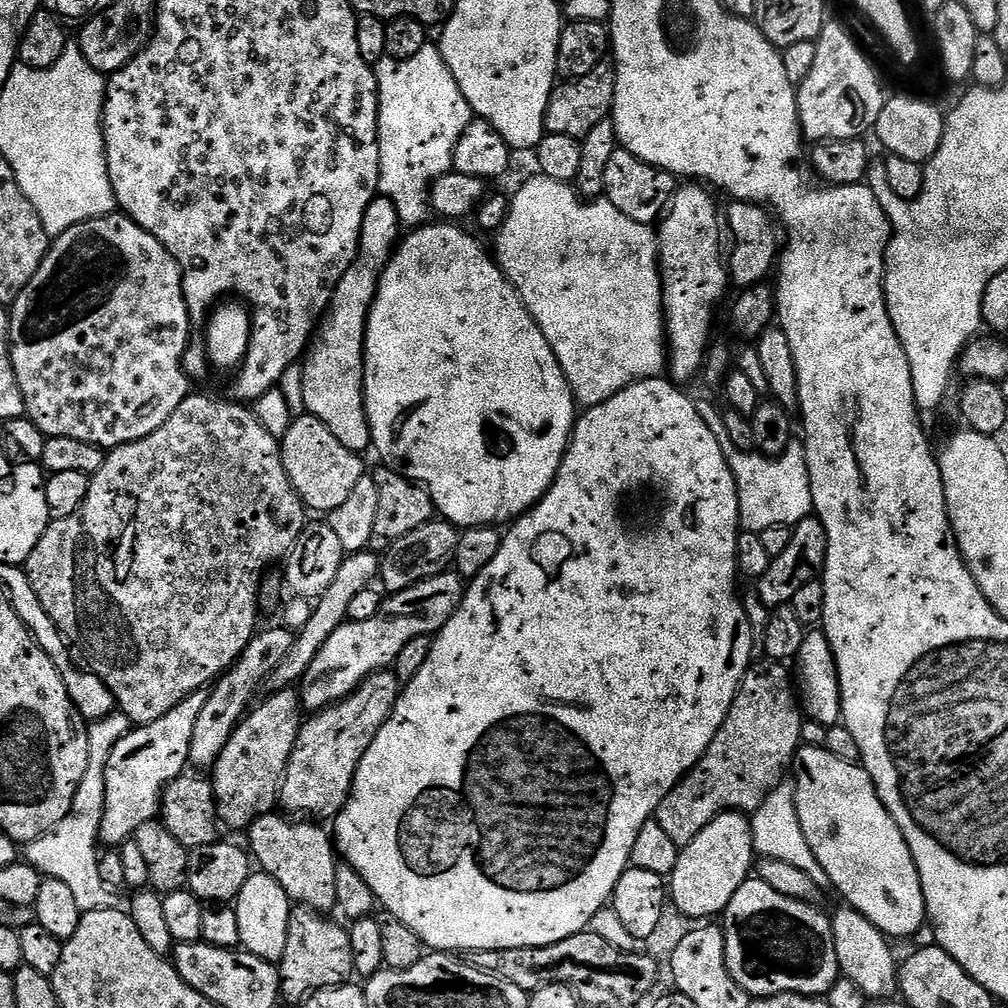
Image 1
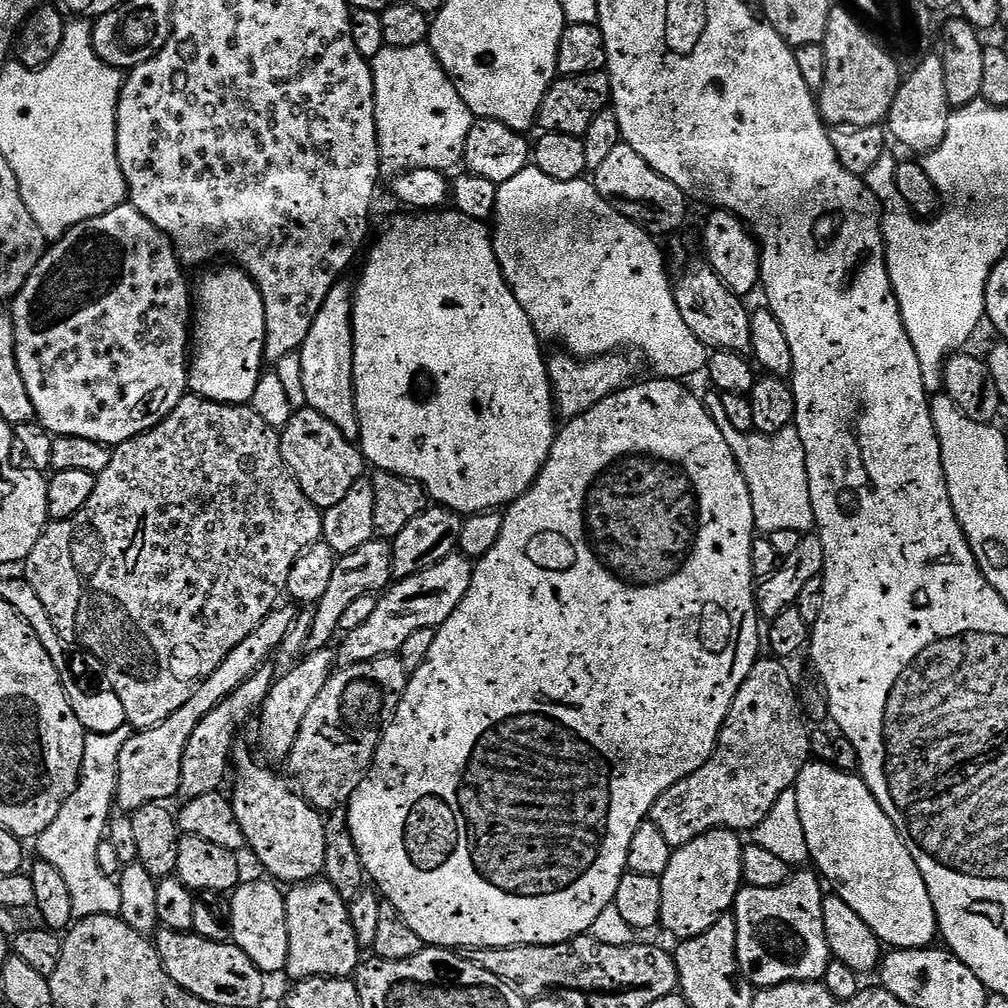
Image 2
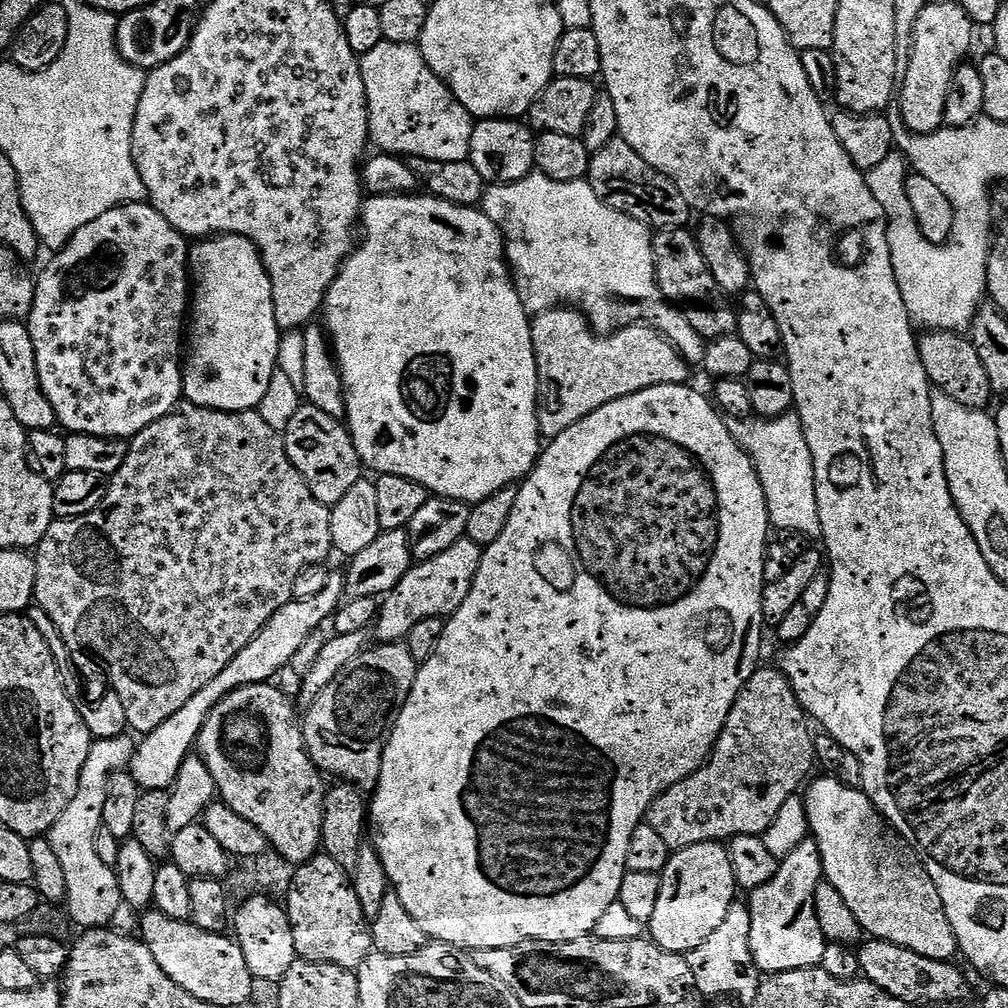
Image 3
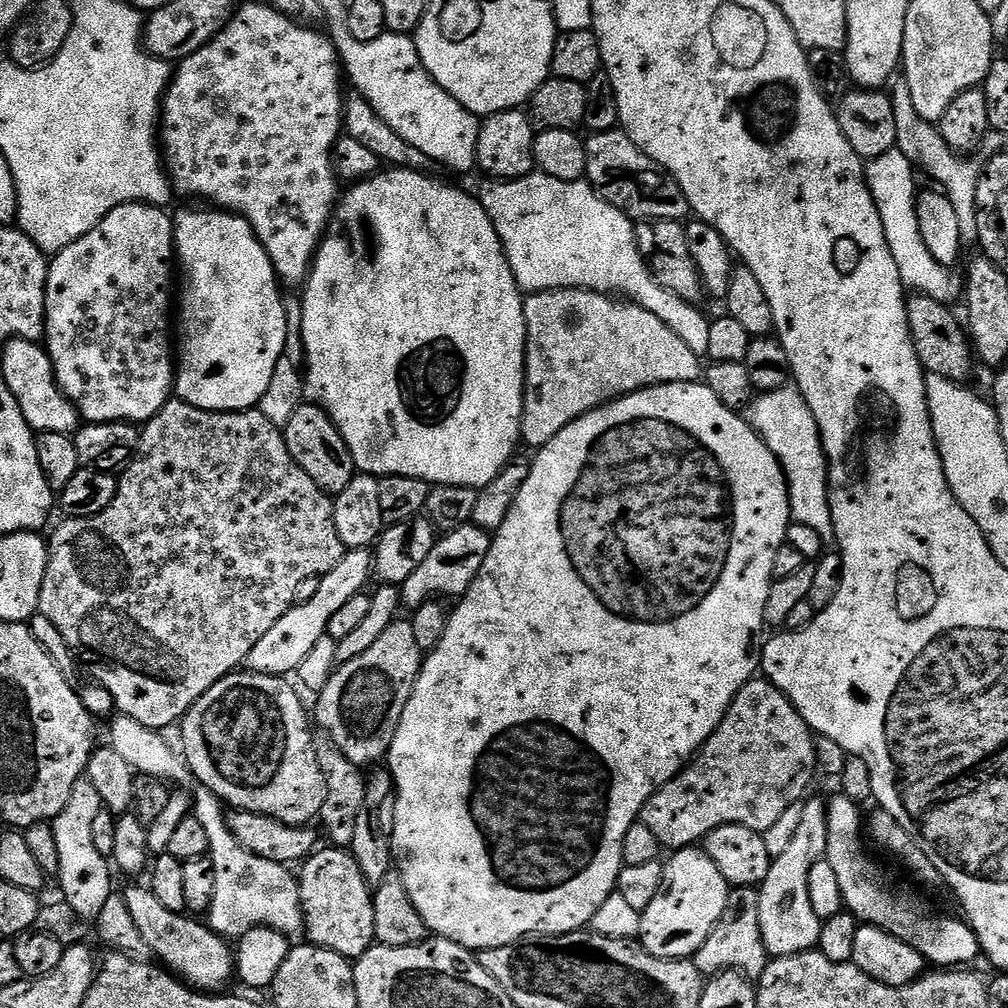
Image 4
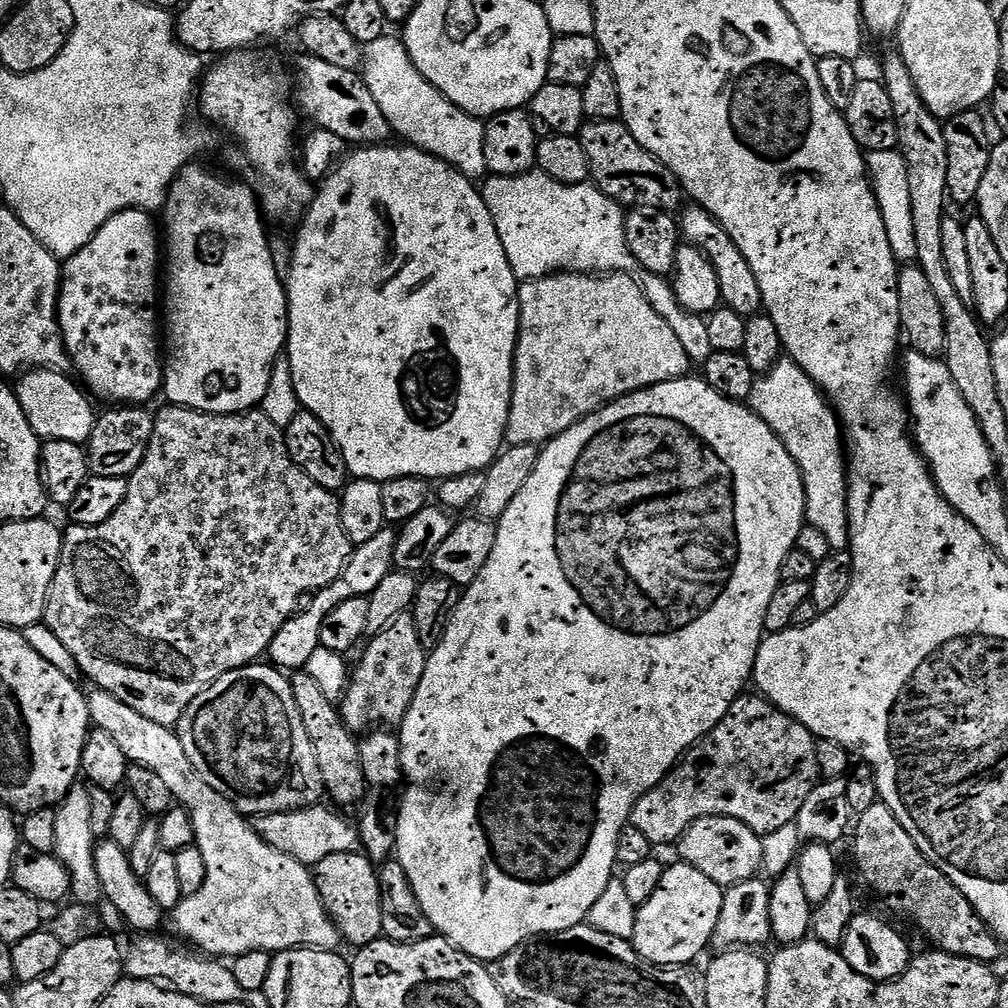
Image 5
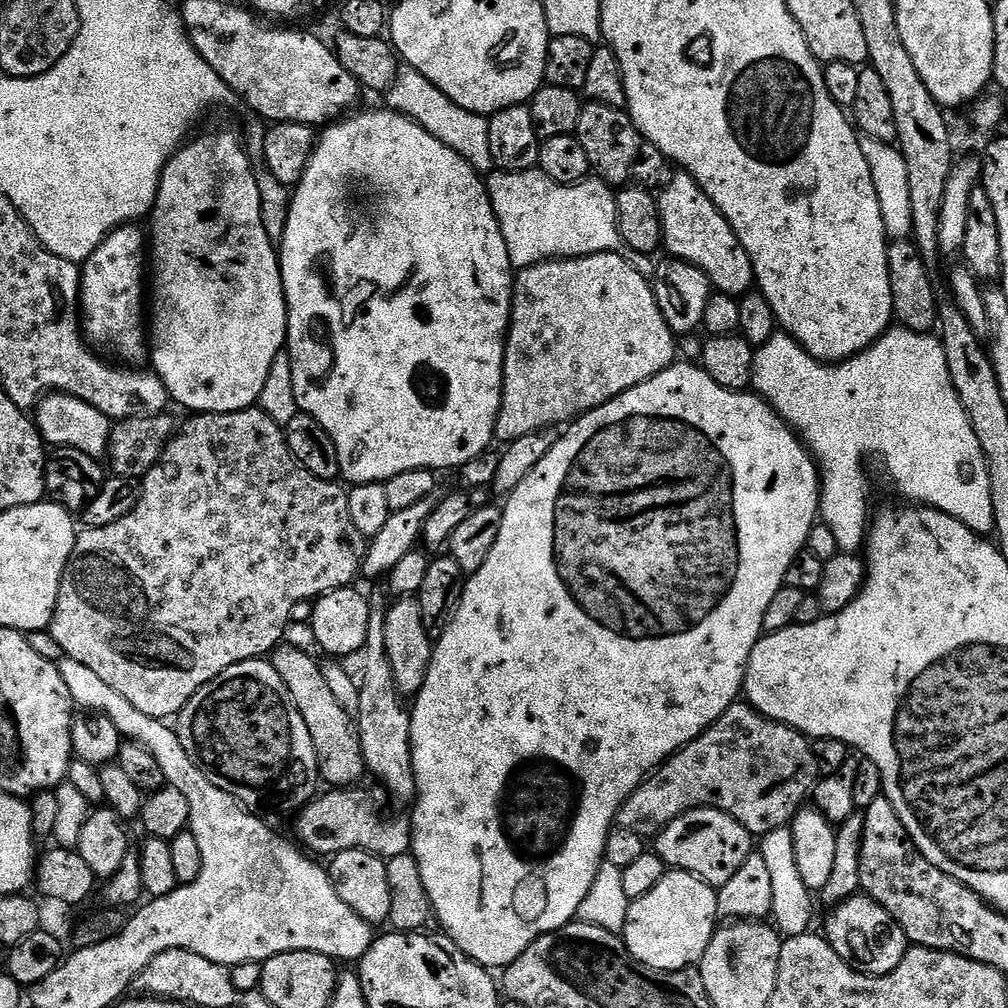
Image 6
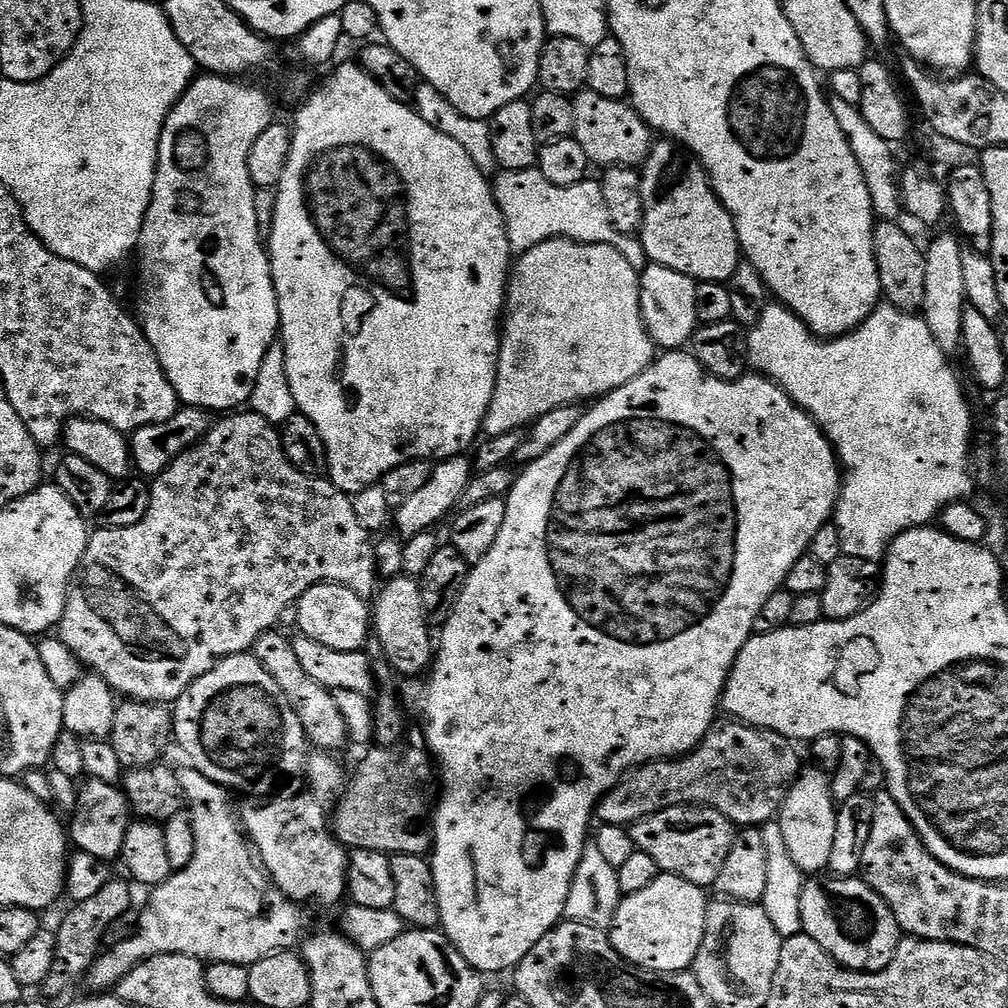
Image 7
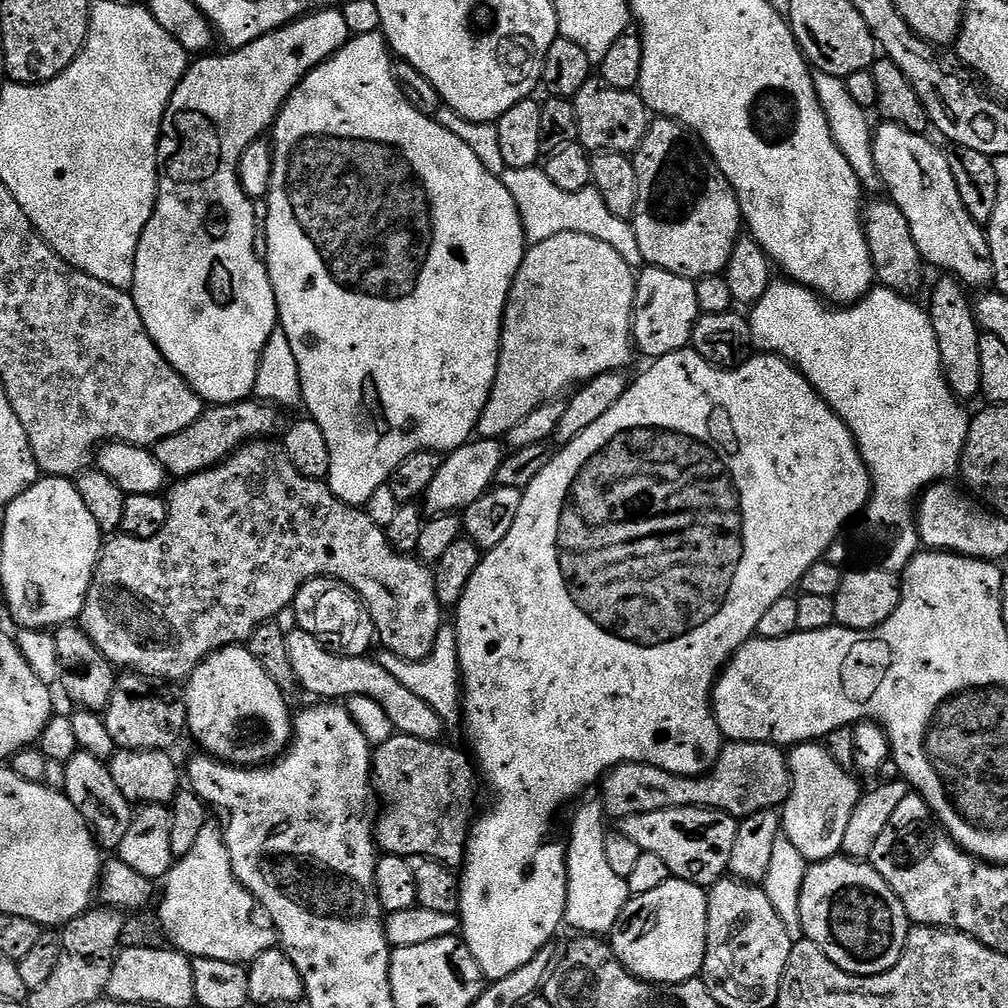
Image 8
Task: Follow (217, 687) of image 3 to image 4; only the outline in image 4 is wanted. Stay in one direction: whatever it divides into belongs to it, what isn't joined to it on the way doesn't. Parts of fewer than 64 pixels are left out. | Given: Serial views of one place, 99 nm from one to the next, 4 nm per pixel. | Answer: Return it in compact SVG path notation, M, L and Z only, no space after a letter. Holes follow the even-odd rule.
M366 548L347 549L342 562L338 562L334 570L319 577L310 602L296 604L289 612L282 614L282 618L278 618L270 630L266 630L266 635L257 642L254 650L250 650L246 661L247 671L281 678L291 677L291 672L293 675L302 666L306 654L310 654L310 649L318 642L318 638L328 634L330 618L334 618L335 612L345 602L350 602L350 598L361 595L367 589L364 587L367 586L368 579L371 581L373 576L373 553Z

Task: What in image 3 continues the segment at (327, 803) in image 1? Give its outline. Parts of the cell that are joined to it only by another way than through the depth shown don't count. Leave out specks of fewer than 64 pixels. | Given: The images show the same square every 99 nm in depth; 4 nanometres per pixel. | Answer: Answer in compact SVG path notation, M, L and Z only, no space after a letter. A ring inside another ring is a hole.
M377 643L347 664L342 674L322 690L319 700L307 705L305 712L308 713L302 716L304 749L321 773L337 776L337 781L353 784L361 790L375 789L382 770L384 747L398 722L398 714L402 714L402 706L406 706L406 698L410 698L417 667L418 662L410 654L407 643Z

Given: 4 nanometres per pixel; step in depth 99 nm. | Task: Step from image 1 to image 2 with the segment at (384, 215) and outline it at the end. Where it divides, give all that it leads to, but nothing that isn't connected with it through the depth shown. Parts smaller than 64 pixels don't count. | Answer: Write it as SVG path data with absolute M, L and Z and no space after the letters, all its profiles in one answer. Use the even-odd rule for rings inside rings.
M350 283L335 284L326 294L326 302L322 302L322 310L318 310L318 318L314 318L314 326L310 326L310 334L306 334L306 342L302 342L299 354L302 360L303 393L306 394L307 407L313 408L326 422L334 422L346 439L353 442L360 439L360 423L356 409L356 387L354 386L354 330L352 329L352 301L354 288Z

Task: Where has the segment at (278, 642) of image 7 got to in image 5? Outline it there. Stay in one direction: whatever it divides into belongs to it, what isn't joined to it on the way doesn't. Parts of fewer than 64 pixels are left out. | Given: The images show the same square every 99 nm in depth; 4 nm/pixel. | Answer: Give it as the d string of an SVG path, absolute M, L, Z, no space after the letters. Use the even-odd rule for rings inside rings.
M306 670L297 671L291 681L294 702L298 706L298 714L302 714L302 726L306 726L306 734L310 734L312 739L320 783L326 796L329 796L327 799L344 810L348 810L351 804L359 805L366 795L360 762L360 740L340 719L339 707L326 694L322 694L322 686L318 686L318 682L314 682Z

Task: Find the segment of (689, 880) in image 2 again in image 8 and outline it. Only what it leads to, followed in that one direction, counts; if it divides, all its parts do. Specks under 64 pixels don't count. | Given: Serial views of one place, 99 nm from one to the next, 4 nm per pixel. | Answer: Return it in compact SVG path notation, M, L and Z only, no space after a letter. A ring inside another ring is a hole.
M669 878L666 882L662 882L662 886L658 886L658 890L650 890L650 894L642 894L641 896L632 896L628 905L622 910L622 914L618 918L618 922L612 927L610 933L610 943L612 952L616 955L616 959L620 961L621 966L637 976L640 980L647 980L650 984L681 984L687 980L697 979L704 970L704 955L706 954L706 938L708 937L708 893L705 889L700 888L696 884L691 884L685 880L677 880Z

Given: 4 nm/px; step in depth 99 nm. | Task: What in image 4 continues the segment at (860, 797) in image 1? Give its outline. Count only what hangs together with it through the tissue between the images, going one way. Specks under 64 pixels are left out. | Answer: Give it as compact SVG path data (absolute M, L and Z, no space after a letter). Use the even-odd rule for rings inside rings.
M842 794L831 797L828 805L826 859L838 877L838 886L842 886L845 909L857 921L886 930L894 938L906 942L906 946L914 946L914 950L918 950L918 954L922 954L925 961L937 969L956 970L961 966L972 966L976 956L981 955L980 943L972 932L972 927L963 919L939 916L918 893L895 888L884 877L883 870L868 857L868 852L864 849L866 836L862 831L862 820L860 824L860 812L856 803Z

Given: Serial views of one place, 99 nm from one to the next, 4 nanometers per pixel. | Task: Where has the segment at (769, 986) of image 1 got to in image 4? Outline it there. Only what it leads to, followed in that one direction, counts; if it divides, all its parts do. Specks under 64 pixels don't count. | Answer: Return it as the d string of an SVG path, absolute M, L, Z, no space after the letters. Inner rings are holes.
M808 798L802 804L802 822L794 834L794 842L774 857L770 874L759 885L760 901L758 918L762 926L762 942L769 957L793 956L799 952L811 952L819 945L822 921L810 906L810 870L825 859L828 850L828 805L829 801Z

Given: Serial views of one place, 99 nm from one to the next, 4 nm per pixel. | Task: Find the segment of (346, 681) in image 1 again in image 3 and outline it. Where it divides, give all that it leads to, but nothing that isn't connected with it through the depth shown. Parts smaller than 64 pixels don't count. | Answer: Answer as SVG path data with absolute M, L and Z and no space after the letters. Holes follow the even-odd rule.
M467 538L454 542L450 550L438 554L438 558L430 558L413 563L411 570L394 586L380 605L380 615L374 625L375 639L382 644L394 644L403 641L425 618L447 618L466 602L466 594L470 594L470 586L478 574L478 566L484 553L474 542Z

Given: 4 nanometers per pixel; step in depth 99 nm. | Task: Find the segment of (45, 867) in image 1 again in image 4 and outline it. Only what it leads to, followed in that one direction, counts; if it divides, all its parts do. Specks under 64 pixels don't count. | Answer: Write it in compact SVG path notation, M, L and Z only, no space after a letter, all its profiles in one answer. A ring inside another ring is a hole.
M86 778L74 782L74 790L70 800L51 821L54 830L54 839L58 842L58 866L60 874L58 883L64 891L63 903L68 904L83 920L95 921L98 914L102 914L102 906L106 906L106 898L114 895L112 888L113 869L110 867L109 857L98 854L94 847L94 818L102 811L98 798L98 790ZM109 868L109 869L108 869Z

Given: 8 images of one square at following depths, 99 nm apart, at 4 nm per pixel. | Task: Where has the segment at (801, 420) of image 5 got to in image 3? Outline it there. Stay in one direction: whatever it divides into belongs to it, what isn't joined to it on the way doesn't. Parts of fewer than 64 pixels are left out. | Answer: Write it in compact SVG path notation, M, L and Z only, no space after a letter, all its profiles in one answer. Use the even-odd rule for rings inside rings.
M789 414L773 420L727 418L726 423L734 442L752 459L762 490L766 494L768 519L773 529L781 533L797 532L816 542L822 537L822 522L818 515L814 458L806 446L806 434L799 416Z

